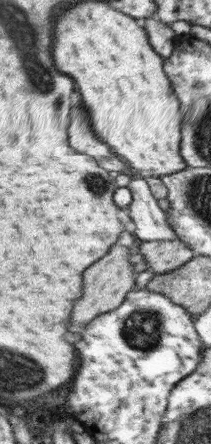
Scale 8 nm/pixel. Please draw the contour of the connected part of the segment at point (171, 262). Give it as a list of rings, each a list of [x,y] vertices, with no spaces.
[[[177,238],[161,242],[142,241],[138,248],[154,276],[175,270],[193,257],[192,249]]]

